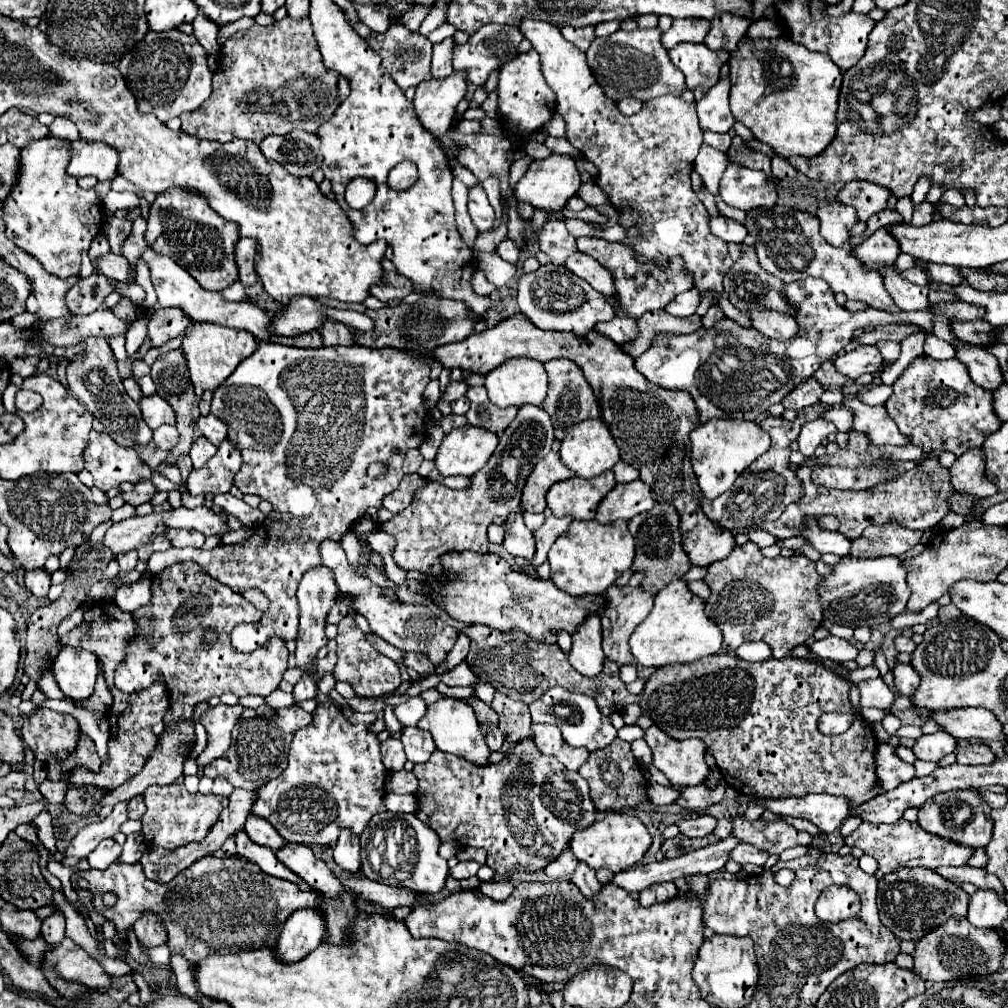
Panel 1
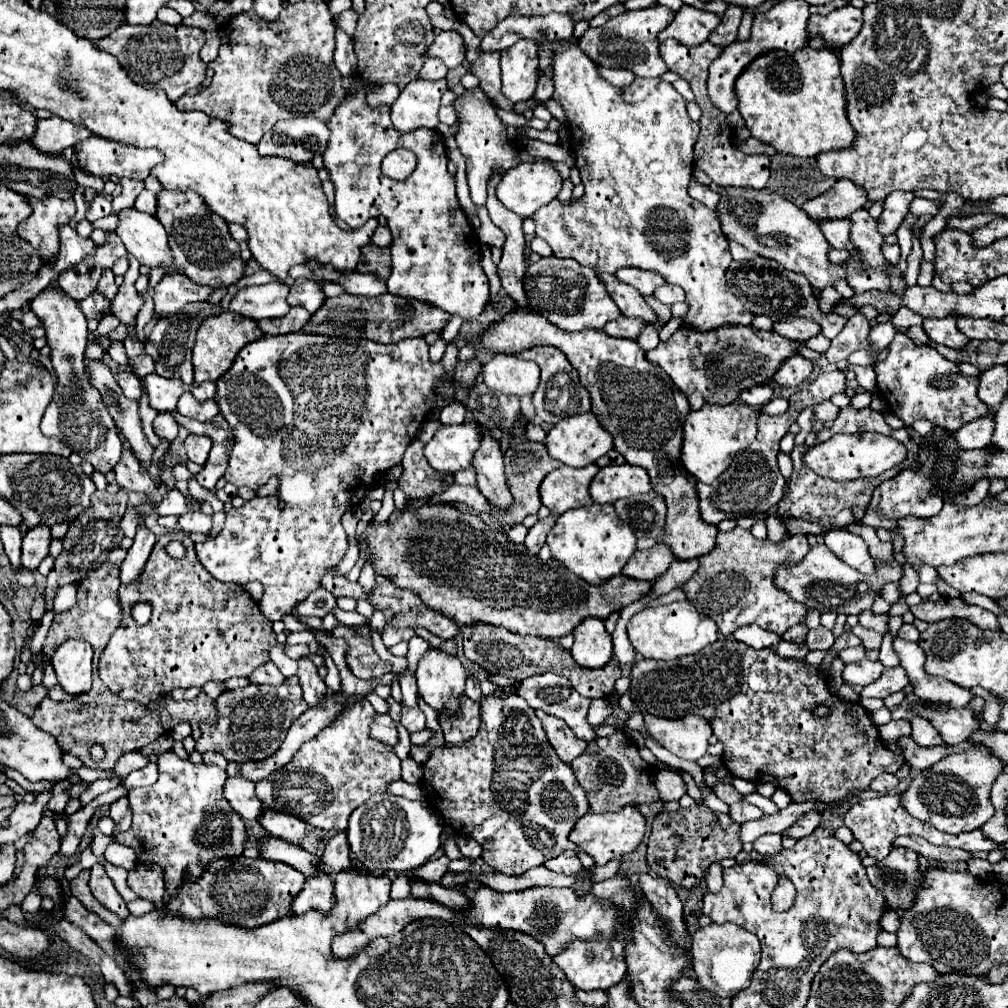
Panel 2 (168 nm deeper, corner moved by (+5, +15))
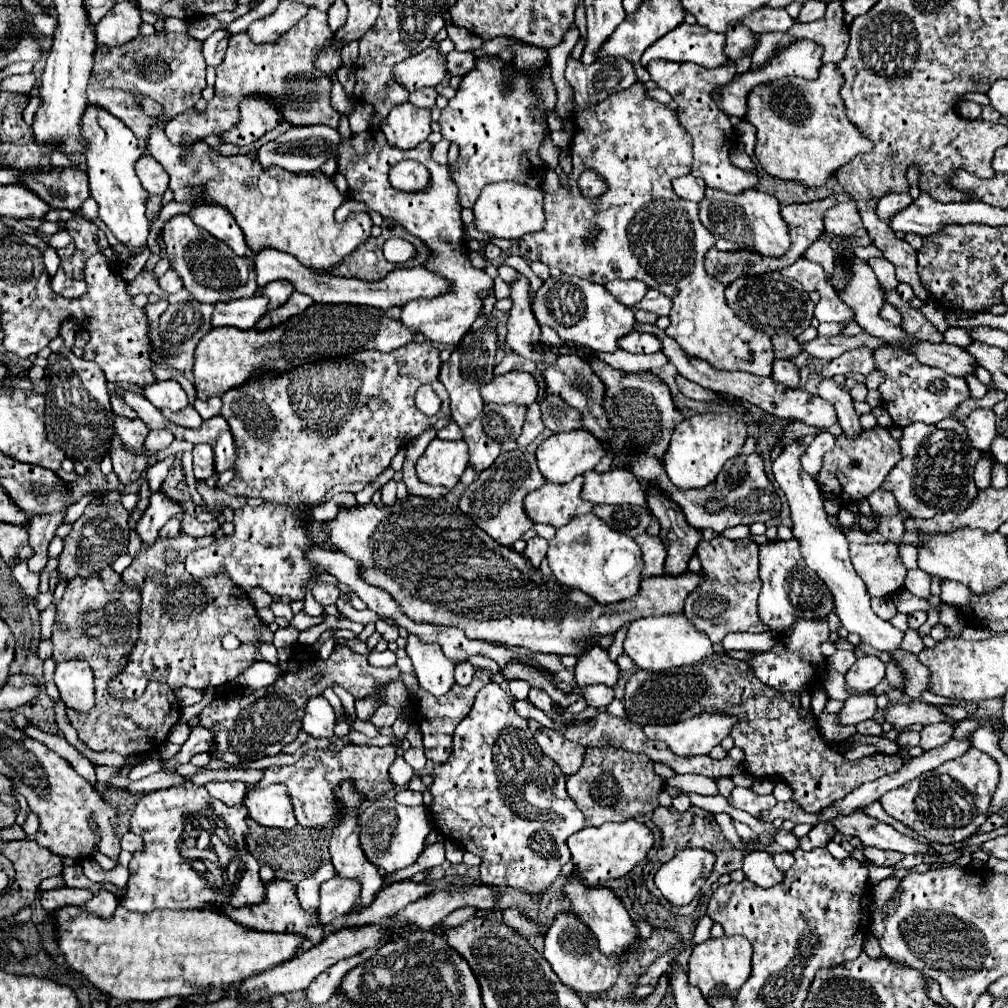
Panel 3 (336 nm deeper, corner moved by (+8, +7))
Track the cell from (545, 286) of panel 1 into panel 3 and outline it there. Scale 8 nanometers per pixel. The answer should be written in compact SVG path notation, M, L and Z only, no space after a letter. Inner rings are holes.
M561 276L547 278L533 300L533 312L539 324L551 326L563 342L577 342L601 352L619 350L619 340L633 332L635 316L629 306L617 302L601 284L589 280Z

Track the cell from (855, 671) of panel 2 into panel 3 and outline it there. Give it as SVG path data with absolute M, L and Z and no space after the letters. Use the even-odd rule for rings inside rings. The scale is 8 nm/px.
M865 654L859 656L857 662L849 668L845 674L847 686L857 690L873 690L885 676L885 662L879 660L879 656Z

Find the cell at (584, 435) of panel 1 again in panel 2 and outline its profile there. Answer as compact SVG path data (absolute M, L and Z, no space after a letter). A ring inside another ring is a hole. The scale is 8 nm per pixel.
M582 412L560 420L548 432L546 448L552 458L582 468L612 450L612 436L600 428L592 412Z

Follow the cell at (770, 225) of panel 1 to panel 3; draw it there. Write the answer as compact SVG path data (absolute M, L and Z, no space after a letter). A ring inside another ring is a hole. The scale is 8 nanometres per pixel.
M705 188L705 200L699 204L699 220L713 232L719 250L757 250L769 256L781 256L789 250L789 228L779 214L779 202L771 194L749 188L741 194L727 194L715 188Z

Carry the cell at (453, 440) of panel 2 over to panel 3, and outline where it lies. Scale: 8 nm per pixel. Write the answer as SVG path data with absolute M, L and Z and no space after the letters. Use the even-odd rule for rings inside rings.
M435 438L417 460L417 478L429 486L455 488L469 462L463 440L445 442Z

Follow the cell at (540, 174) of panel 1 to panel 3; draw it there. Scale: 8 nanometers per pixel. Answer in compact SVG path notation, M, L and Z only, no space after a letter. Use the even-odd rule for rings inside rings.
M497 182L483 188L475 206L473 206L473 226L479 232L491 234L493 238L519 240L529 232L537 232L545 224L543 214L543 192L527 188L517 182Z

